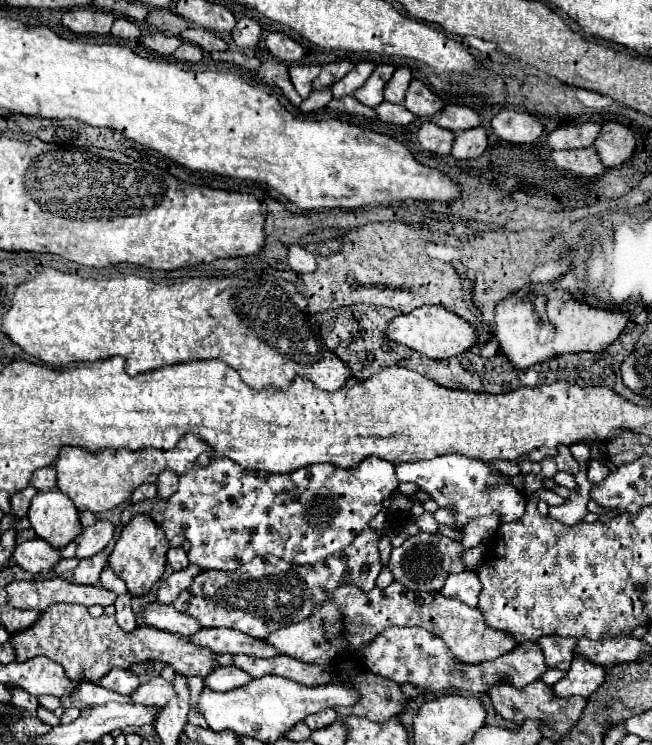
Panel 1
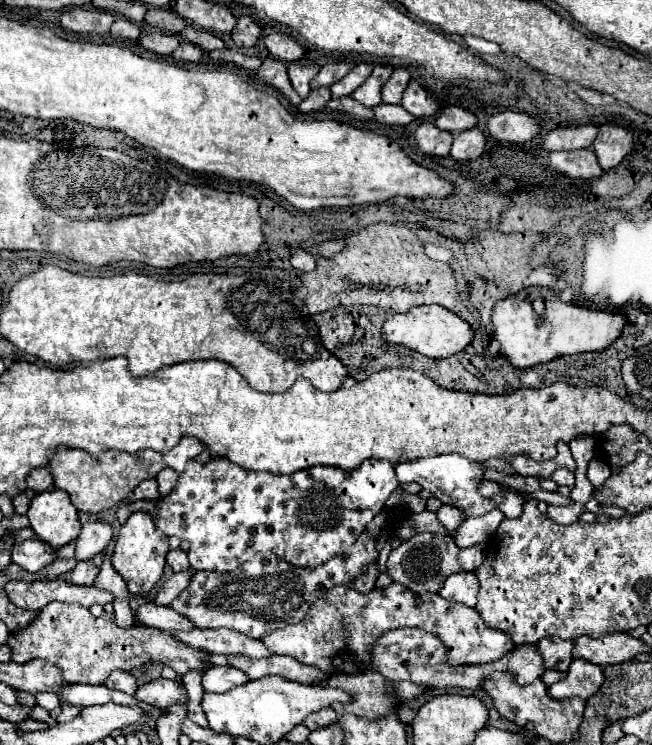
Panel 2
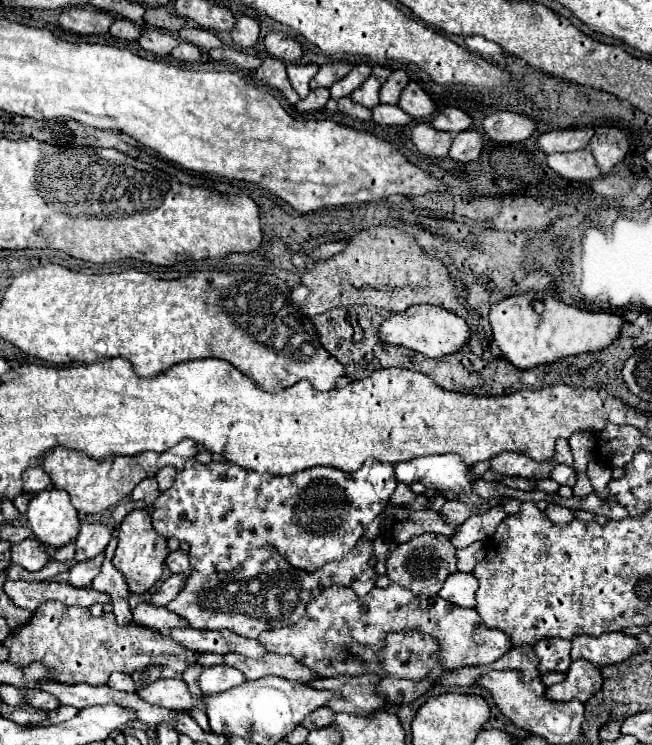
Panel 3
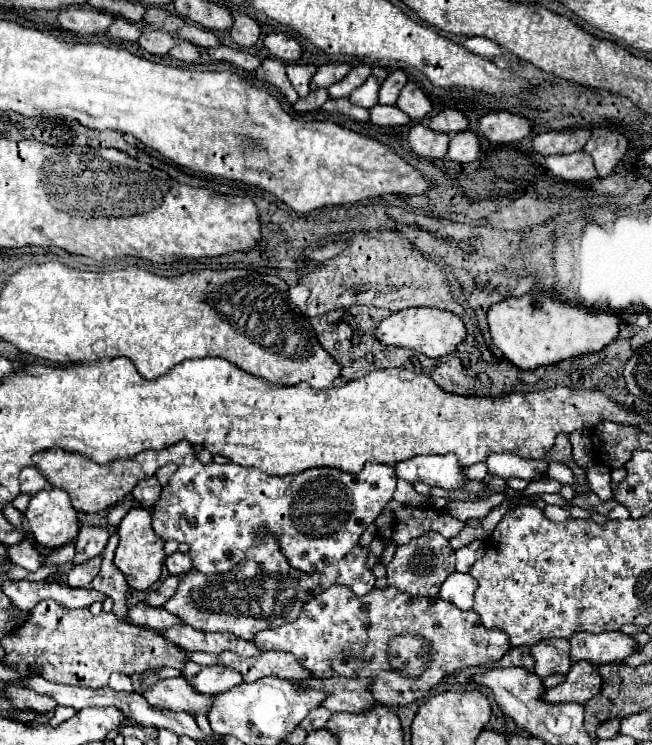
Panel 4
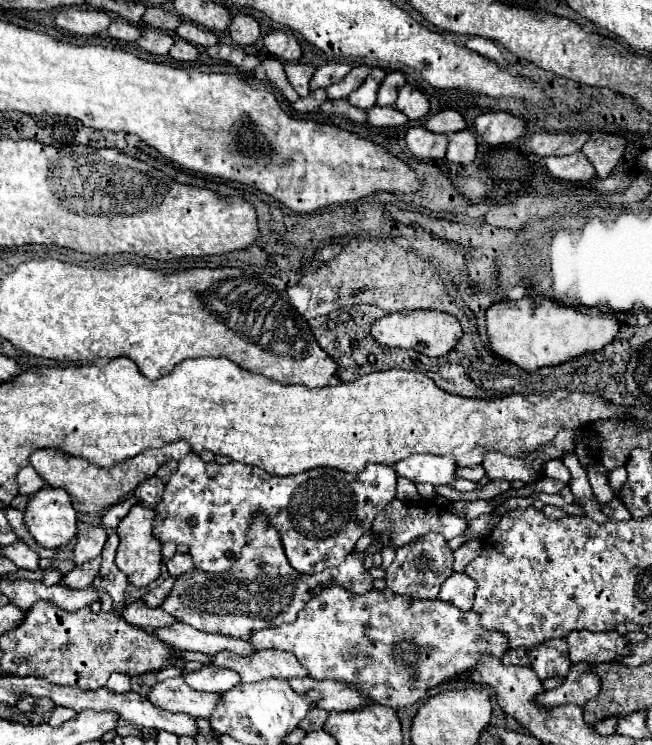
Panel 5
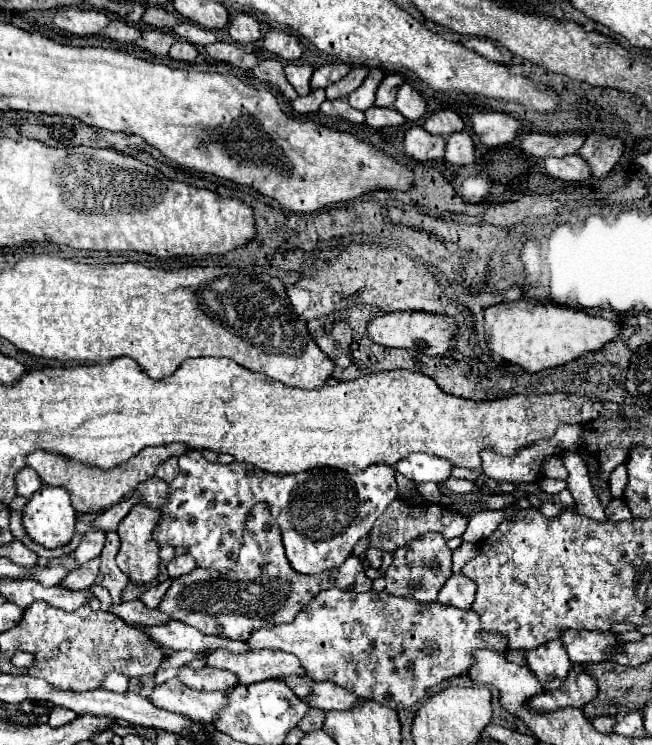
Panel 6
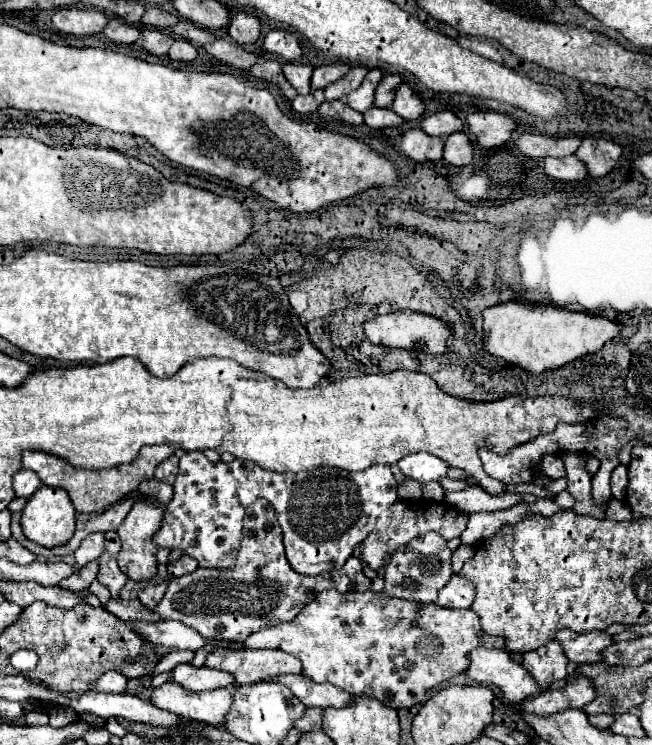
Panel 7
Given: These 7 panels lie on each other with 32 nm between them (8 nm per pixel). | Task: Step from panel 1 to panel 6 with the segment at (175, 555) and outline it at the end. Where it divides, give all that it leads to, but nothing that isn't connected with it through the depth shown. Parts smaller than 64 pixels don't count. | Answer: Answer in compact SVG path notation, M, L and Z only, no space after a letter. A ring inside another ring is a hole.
M182 554L182 556L174 558L174 560L170 560L166 568L168 568L170 578L178 578L182 574L192 572L196 568L196 560L192 560L192 556L188 556L188 554Z

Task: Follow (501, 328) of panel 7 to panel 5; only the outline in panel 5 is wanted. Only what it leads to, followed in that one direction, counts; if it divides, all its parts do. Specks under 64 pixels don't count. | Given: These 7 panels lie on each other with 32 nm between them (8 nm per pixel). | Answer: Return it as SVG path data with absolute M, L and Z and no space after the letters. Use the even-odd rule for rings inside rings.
M524 296L522 300L506 300L490 306L486 310L486 332L496 354L518 364L526 372L536 372L544 366L556 366L586 352L602 350L618 336L618 322L614 318L588 316L550 298L546 298L546 302L540 302L534 296Z

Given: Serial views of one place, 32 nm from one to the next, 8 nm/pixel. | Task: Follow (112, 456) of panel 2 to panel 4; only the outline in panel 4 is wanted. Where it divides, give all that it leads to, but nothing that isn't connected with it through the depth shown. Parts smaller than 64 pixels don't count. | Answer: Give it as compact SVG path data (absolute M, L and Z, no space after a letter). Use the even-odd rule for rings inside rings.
M182 440L180 444L172 444L170 448L140 452L138 456L132 456L128 460L114 460L108 466L98 466L96 462L88 460L86 456L64 452L60 448L36 452L32 456L32 462L36 468L40 468L40 472L50 482L50 486L64 488L70 494L72 506L78 512L102 512L102 510L108 510L110 506L118 504L126 494L130 494L136 488L136 484L140 482L140 472L142 472L142 480L150 478L156 474L156 470L160 466L164 466L168 462L180 464L180 460L184 460L184 456L188 456L188 454L194 454L194 448L192 448L192 444Z

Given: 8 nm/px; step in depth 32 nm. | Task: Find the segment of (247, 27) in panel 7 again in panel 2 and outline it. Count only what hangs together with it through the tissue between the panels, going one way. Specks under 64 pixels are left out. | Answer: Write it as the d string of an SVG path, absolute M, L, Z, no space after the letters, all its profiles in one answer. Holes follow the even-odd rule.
M248 16L238 18L238 22L236 22L234 30L232 30L232 40L236 42L236 46L238 48L250 48L250 46L254 46L258 42L258 38L260 38L258 24Z

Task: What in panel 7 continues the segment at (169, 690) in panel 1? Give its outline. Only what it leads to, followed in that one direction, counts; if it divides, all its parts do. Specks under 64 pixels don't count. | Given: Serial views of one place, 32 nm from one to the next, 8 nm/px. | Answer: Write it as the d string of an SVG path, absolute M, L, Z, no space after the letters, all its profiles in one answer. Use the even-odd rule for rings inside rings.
M164 682L162 686L154 688L150 702L156 708L168 710L176 716L184 716L186 720L220 726L226 724L226 716L232 708L232 688L188 692L178 684Z

